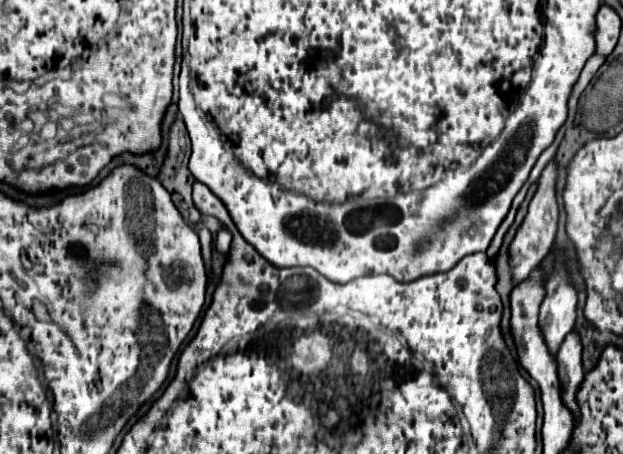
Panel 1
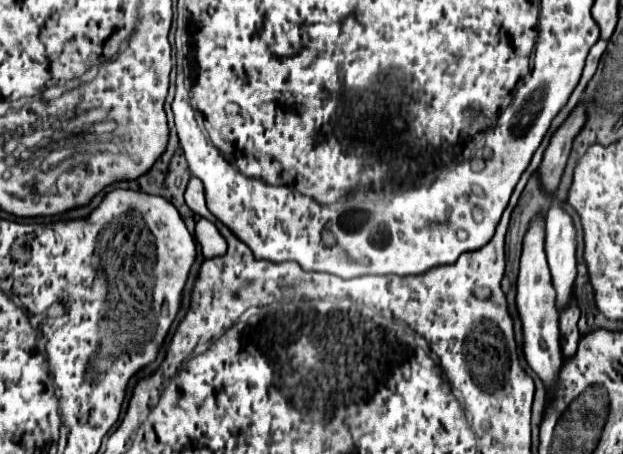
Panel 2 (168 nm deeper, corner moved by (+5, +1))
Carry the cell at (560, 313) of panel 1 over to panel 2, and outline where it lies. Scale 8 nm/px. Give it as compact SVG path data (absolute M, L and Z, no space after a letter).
M552 205L546 213L546 255L558 293L556 305L562 309L576 279L576 229L572 217L560 205Z

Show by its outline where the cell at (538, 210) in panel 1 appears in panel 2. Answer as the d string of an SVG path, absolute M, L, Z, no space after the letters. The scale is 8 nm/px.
M578 103L574 111L568 115L568 119L552 135L540 165L540 181L546 191L552 193L558 187L572 149L572 141L580 133L580 127L584 127L584 121L586 121L586 109L582 103Z

